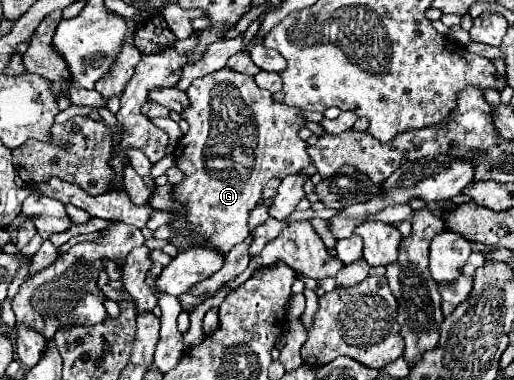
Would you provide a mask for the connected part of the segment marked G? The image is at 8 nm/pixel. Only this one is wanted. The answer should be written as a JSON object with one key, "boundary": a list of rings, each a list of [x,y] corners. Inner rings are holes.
{"boundary":[[[223,67],[215,73],[195,79],[187,89],[187,97],[191,101],[191,107],[181,113],[181,117],[189,123],[189,131],[179,139],[175,147],[175,161],[177,167],[185,173],[185,179],[173,189],[173,195],[183,203],[183,209],[179,213],[187,215],[187,219],[171,221],[171,225],[177,229],[171,243],[177,245],[177,249],[187,249],[191,245],[187,241],[189,235],[201,233],[207,239],[205,245],[227,253],[233,245],[241,243],[245,235],[251,233],[247,219],[251,209],[259,205],[265,183],[273,177],[287,177],[291,173],[297,173],[313,163],[307,155],[307,141],[297,135],[305,125],[305,119],[301,117],[301,109],[289,107],[285,103],[275,103],[271,99],[271,93],[257,87],[251,75],[233,71],[231,67]]]}

